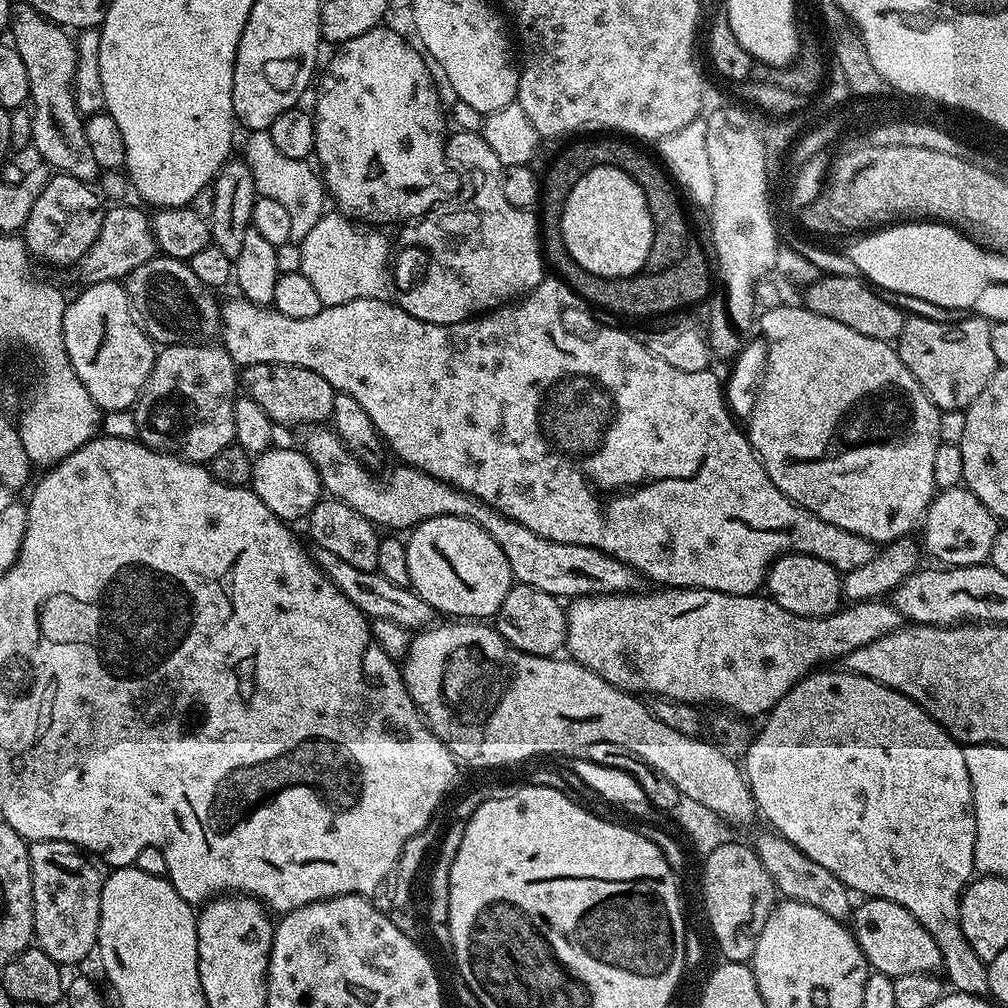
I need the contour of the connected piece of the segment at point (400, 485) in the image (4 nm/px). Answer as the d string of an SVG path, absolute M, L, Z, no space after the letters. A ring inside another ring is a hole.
M312 426L305 432L308 433L304 436L302 451L316 467L323 491L331 499L340 500L358 510L358 514L381 529L411 530L423 520L439 516L466 518L482 526L482 530L486 530L486 534L490 534L490 538L502 546L502 554L506 554L506 562L510 562L510 570L519 583L534 586L551 596L601 596L611 592L634 592L641 587L639 572L602 550L566 542L550 542L550 538L542 538L534 534L534 530L526 530L522 522L514 522L508 516L503 516L497 508L491 508L489 504L483 504L481 500L475 500L470 494L417 468L395 466L385 476L375 476L375 471L369 470L358 457L348 452L347 446L331 427Z

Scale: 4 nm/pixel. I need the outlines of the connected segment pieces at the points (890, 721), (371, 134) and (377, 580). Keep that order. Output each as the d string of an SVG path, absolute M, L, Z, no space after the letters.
M816 670L799 680L791 690L786 693L772 711L763 717L764 725L760 733L749 739L742 755L742 771L748 779L748 785L752 796L756 799L756 807L761 817L769 820L771 827L784 836L806 858L818 862L818 866L826 866L834 878L838 878L853 893L873 900L889 900L898 902L920 925L927 930L930 938L940 951L943 971L948 971L946 980L952 984L964 996L985 996L988 991L988 966L985 961L970 950L970 942L966 942L966 934L962 934L962 922L960 921L960 898L964 894L966 885L974 876L974 838L976 837L976 823L974 822L974 798L972 797L972 783L970 774L966 770L965 745L955 740L937 720L930 718L922 706L915 704L910 698L906 698L898 690L890 690L878 682L874 682L865 676L859 676L847 670L840 672L824 672L828 670Z
M377 26L339 45L328 65L325 68L323 65L315 85L314 156L320 159L318 168L327 195L331 203L333 200L340 207L337 209L343 215L364 226L380 226L383 220L411 221L425 216L441 203L442 195L436 179L446 172L446 112L440 109L440 96L432 81L433 69L419 47L411 48L394 29L384 27Z
M313 547L310 555L330 578L330 582L334 582L334 586L342 594L346 594L346 598L350 598L350 602L354 602L354 606L358 606L358 610L372 620L386 618L390 622L398 622L398 626L409 630L423 630L437 619L436 609L418 593L413 592L411 587L394 586L394 582L386 582L386 578L382 578L382 574L378 571L358 570L358 566L350 566L350 562L342 562L342 558L330 554L330 550Z

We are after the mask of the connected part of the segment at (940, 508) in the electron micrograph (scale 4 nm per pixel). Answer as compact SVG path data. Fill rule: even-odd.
M942 488L933 495L928 504L928 511L922 517L924 540L922 548L933 556L933 561L944 566L961 568L971 564L982 564L987 561L990 546L998 531L998 521L969 488Z

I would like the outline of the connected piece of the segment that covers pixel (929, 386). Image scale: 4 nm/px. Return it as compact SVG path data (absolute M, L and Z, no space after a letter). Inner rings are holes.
M975 314L964 319L968 320L961 324L947 324L928 316L909 315L899 340L894 344L902 362L906 362L906 370L918 378L922 390L941 412L959 412L968 408L998 369L994 349L990 346L989 321Z

